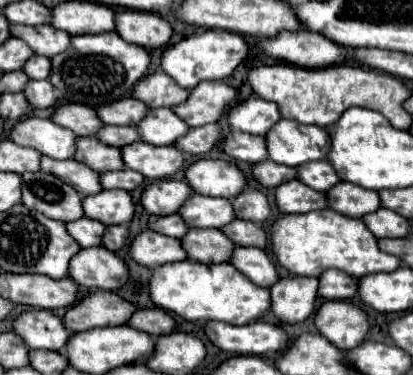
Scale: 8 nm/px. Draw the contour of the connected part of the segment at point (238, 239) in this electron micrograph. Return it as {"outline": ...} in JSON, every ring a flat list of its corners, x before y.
{"outline":[[234,220,234,224,228,224,222,228,224,234,234,240,236,246,256,246,256,248,266,248,268,246,268,234,254,222,248,220]]}

